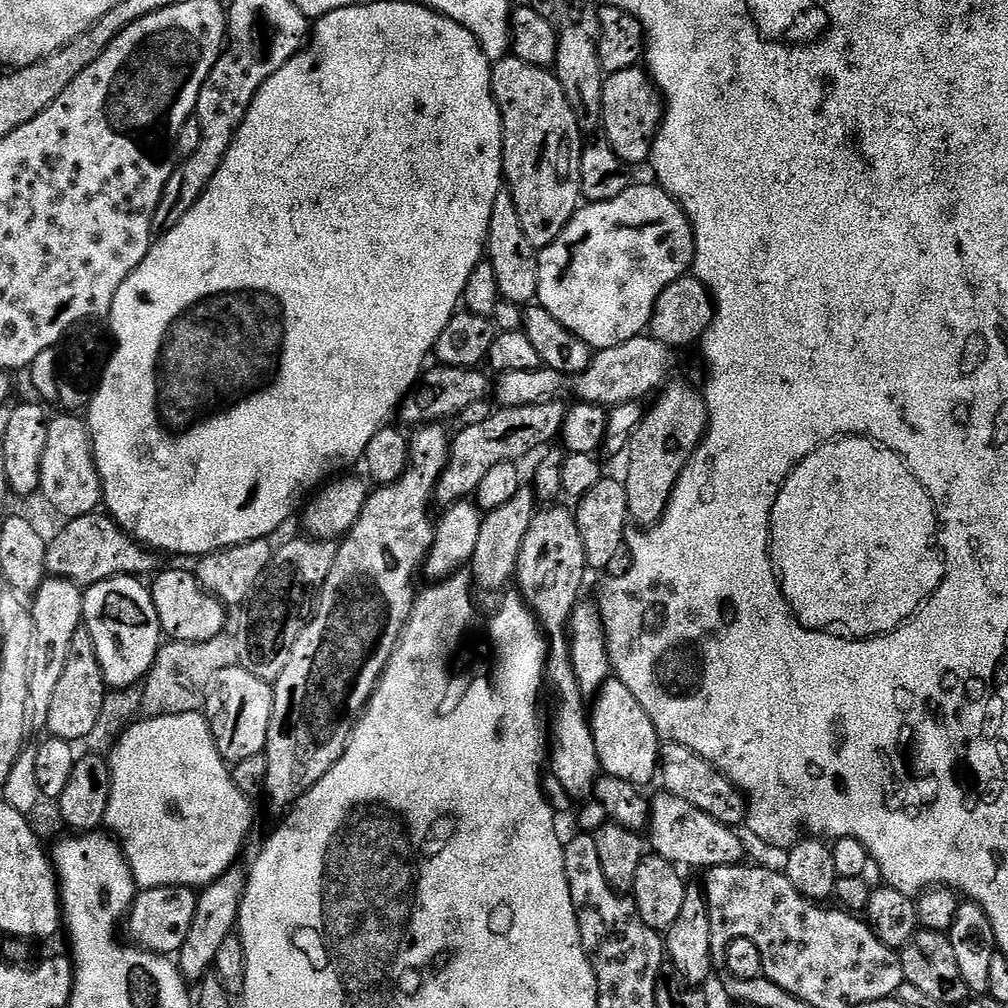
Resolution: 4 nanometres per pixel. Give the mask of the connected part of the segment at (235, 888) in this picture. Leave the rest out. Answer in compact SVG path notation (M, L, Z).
M232 868L229 872L221 871L213 884L209 884L196 897L194 922L190 924L190 934L182 942L178 953L180 972L185 980L199 982L213 971L212 963L218 958L218 950L237 931L240 922L240 907L244 891L248 886L245 869Z

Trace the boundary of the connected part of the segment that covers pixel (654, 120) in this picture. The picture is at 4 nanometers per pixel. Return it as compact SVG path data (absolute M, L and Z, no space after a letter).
M643 67L618 70L604 81L600 122L603 139L610 142L610 150L629 166L637 166L649 159L660 124L664 120L664 95Z

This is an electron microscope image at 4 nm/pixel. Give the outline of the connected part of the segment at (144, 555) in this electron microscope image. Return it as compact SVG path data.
M97 510L82 518L74 518L63 526L65 528L56 537L48 540L46 566L52 576L60 576L63 580L72 580L76 584L87 586L115 576L148 578L157 571L157 553L149 550L139 540L133 540L103 511Z

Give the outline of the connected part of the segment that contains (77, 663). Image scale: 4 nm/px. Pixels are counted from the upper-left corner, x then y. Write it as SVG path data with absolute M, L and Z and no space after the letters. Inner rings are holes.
M82 626L74 634L66 670L62 670L62 678L54 690L54 698L50 698L50 710L46 721L46 727L52 731L49 733L58 740L84 742L97 724L105 695L106 685L102 666L96 657L96 647L90 638L90 630Z

